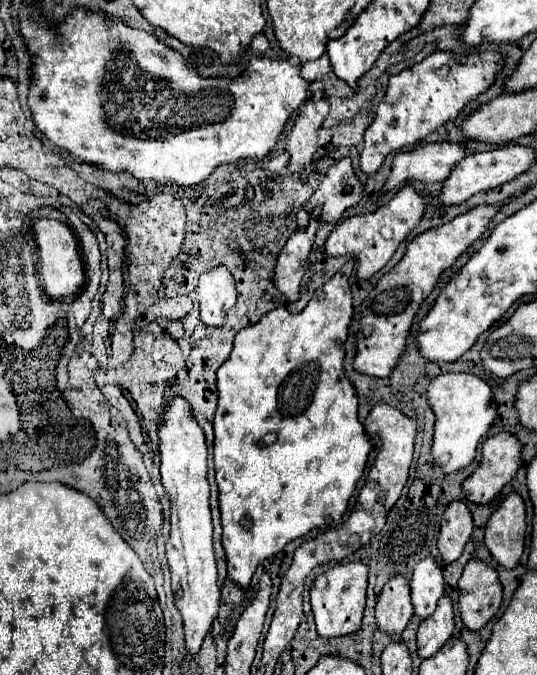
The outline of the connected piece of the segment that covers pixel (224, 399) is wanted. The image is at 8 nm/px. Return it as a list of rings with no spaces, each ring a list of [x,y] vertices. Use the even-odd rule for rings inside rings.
[[[349,260],[329,282],[325,282],[325,286],[315,292],[313,300],[299,314],[291,314],[287,308],[277,308],[277,310],[267,312],[257,324],[237,332],[235,346],[233,346],[229,358],[217,370],[219,408],[217,408],[217,416],[213,420],[213,428],[215,428],[215,480],[219,486],[219,510],[221,510],[221,524],[223,524],[223,548],[227,554],[227,570],[229,570],[229,578],[235,580],[241,588],[249,588],[251,576],[255,574],[257,566],[265,558],[271,558],[277,552],[281,552],[283,546],[289,544],[291,540],[311,532],[313,528],[325,526],[327,522],[333,525],[341,522],[341,518],[347,510],[349,498],[355,492],[357,480],[363,474],[367,456],[373,450],[373,442],[357,418],[357,410],[359,410],[357,390],[351,384],[351,380],[345,376],[345,370],[343,370],[343,358],[345,358],[343,344],[347,340],[347,330],[353,320],[353,294],[351,294],[351,284],[349,284],[351,272],[353,272],[353,260]],[[269,432],[275,432],[277,440],[271,446],[261,446],[261,438]]]

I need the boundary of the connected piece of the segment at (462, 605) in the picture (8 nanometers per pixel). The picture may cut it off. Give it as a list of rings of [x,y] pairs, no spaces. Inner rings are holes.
[[[469,560],[459,578],[459,612],[469,630],[481,630],[501,608],[503,586],[497,570],[481,560]]]

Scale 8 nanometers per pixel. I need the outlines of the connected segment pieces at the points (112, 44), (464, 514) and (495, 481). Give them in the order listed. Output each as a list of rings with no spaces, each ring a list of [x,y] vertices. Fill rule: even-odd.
[[[23,4],[21,14],[19,14],[21,34],[27,42],[31,62],[33,62],[31,64],[33,76],[31,76],[31,88],[29,88],[29,108],[31,108],[35,126],[59,148],[69,150],[73,156],[77,156],[79,160],[83,160],[87,164],[97,164],[111,172],[129,172],[135,178],[141,178],[141,180],[151,178],[159,184],[173,182],[177,186],[195,186],[195,184],[203,182],[219,164],[231,164],[241,158],[257,158],[257,160],[265,158],[275,148],[277,138],[283,132],[287,120],[293,116],[293,112],[297,112],[299,106],[311,98],[309,82],[305,78],[301,78],[301,66],[293,64],[289,60],[253,56],[248,63],[247,70],[235,80],[231,80],[231,78],[201,78],[197,72],[193,72],[185,66],[179,52],[175,52],[169,46],[165,46],[163,42],[159,42],[153,34],[129,28],[127,24],[123,24],[119,20],[111,20],[103,14],[93,14],[83,8],[75,8],[71,12],[71,16],[57,30],[51,30],[45,22],[33,22],[33,18],[29,14],[39,14],[39,8],[31,8],[31,6]]]
[[[451,502],[443,514],[441,532],[437,540],[437,546],[445,564],[451,564],[461,556],[471,534],[473,534],[473,518],[467,504]]]
[[[499,432],[487,438],[477,470],[463,482],[465,496],[475,504],[489,504],[511,482],[519,464],[521,442],[513,434]]]

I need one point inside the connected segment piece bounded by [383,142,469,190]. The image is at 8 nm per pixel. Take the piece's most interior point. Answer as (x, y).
(429, 162)

